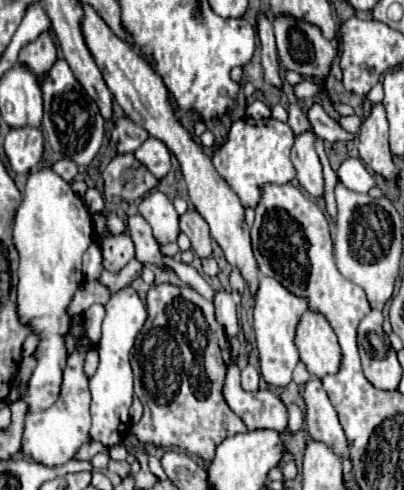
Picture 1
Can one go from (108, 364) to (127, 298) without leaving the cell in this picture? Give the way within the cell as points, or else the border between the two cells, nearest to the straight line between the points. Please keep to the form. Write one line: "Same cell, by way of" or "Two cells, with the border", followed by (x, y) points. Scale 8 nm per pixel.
Same cell, by way of (108, 361)

